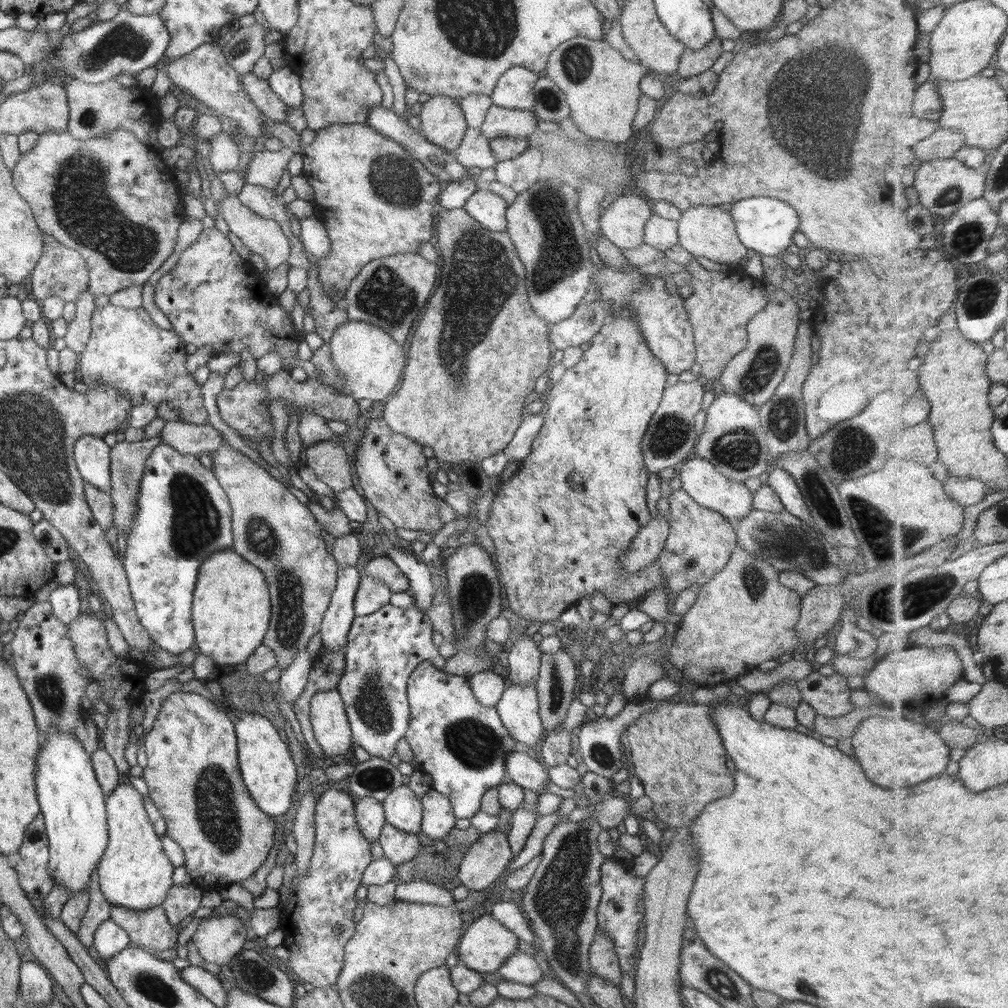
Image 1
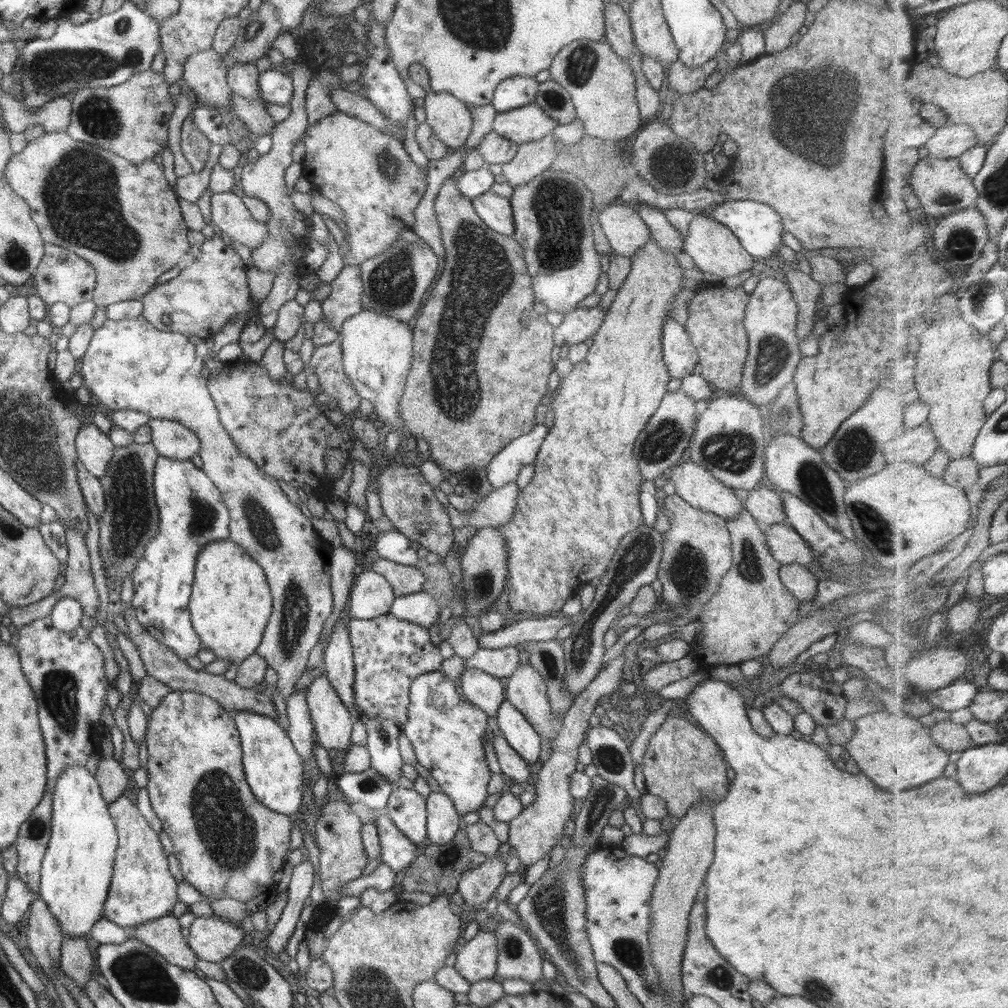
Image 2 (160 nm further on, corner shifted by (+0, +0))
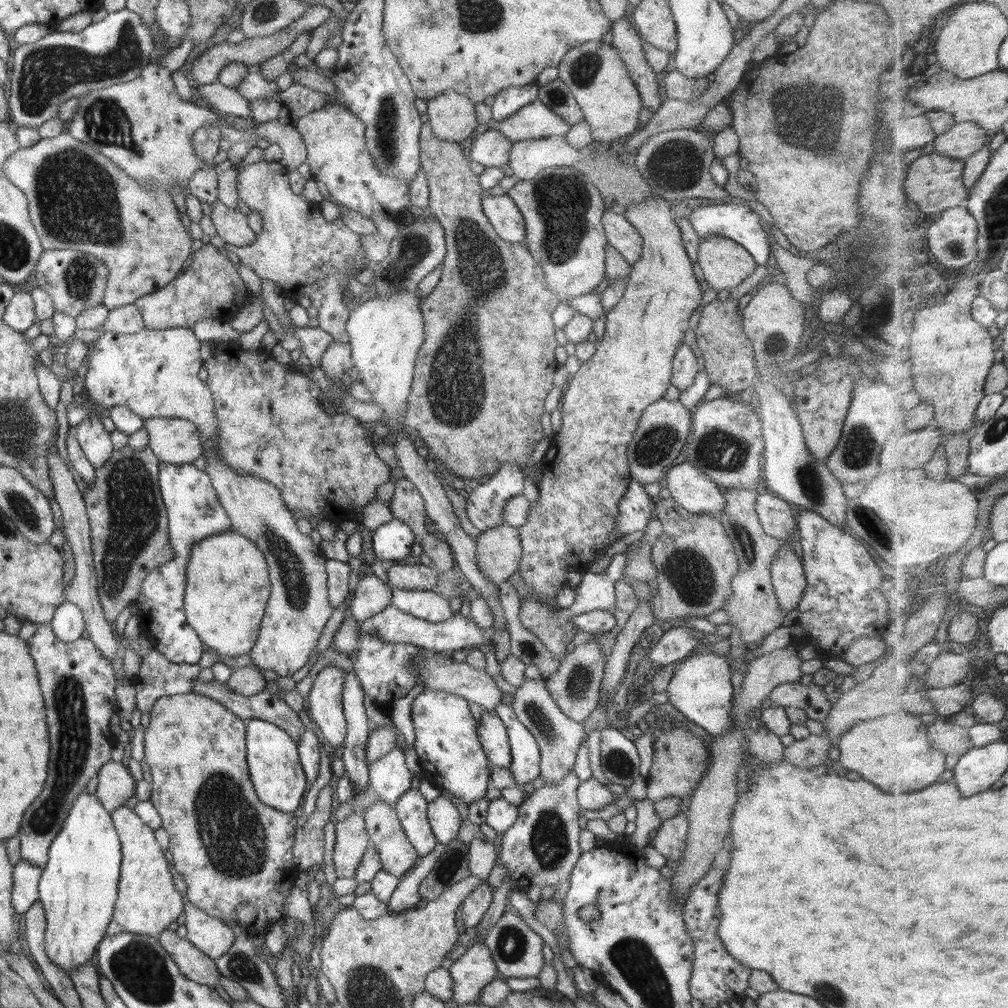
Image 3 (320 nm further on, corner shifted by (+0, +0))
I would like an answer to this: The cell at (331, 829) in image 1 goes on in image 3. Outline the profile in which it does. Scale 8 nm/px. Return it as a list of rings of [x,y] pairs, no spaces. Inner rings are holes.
[[[353,811],[341,822],[334,821],[334,824],[336,840],[333,861],[336,876],[352,877],[370,845],[364,817]]]

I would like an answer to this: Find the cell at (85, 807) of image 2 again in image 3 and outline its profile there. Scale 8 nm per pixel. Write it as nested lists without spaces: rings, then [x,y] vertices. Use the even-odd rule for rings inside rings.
[[[83,790],[72,805],[60,833],[50,843],[47,865],[39,880],[38,901],[42,903],[46,917],[44,946],[47,957],[70,976],[81,964],[91,962],[100,941],[105,937],[113,919],[114,905],[118,896],[121,867],[121,842],[109,813],[98,797]]]

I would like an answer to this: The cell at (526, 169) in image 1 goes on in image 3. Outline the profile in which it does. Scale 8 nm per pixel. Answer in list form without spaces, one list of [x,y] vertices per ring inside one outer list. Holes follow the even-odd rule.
[[[547,137],[513,142],[508,164],[516,180],[530,180],[546,168],[568,167],[581,157],[564,137]]]

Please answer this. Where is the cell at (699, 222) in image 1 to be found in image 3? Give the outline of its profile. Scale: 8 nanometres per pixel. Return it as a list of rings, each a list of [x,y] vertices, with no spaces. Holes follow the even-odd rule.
[[[725,236],[701,238],[698,260],[709,288],[719,293],[732,290],[756,268],[753,256],[740,244]]]

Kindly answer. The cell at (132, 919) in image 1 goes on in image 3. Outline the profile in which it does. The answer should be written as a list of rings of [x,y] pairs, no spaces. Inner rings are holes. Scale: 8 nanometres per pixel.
[[[166,929],[157,938],[188,980],[207,984],[212,988],[219,984],[221,974],[215,961],[199,951],[189,940],[186,940],[186,937],[180,937],[176,935],[176,931]]]

